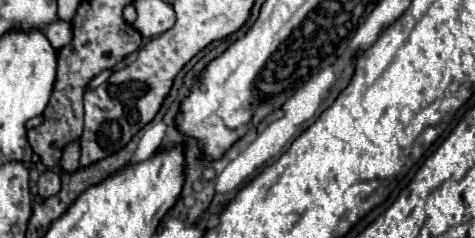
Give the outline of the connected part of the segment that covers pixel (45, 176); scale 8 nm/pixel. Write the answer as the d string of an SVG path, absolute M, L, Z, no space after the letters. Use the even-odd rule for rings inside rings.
M46 171L40 175L40 181L38 181L38 195L40 197L52 197L56 195L60 189L60 177L54 173L54 171Z

